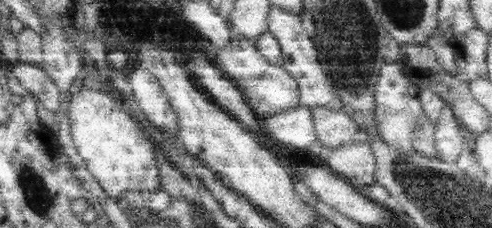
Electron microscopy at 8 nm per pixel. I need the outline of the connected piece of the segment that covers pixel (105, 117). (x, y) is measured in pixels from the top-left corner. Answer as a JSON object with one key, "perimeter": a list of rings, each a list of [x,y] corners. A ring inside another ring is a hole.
{"perimeter":[[[77,86],[72,91],[65,109],[70,140],[83,157],[89,172],[107,194],[120,190],[151,190],[160,188],[159,174],[153,153],[153,142],[140,125],[132,120],[132,114],[113,93]]]}

